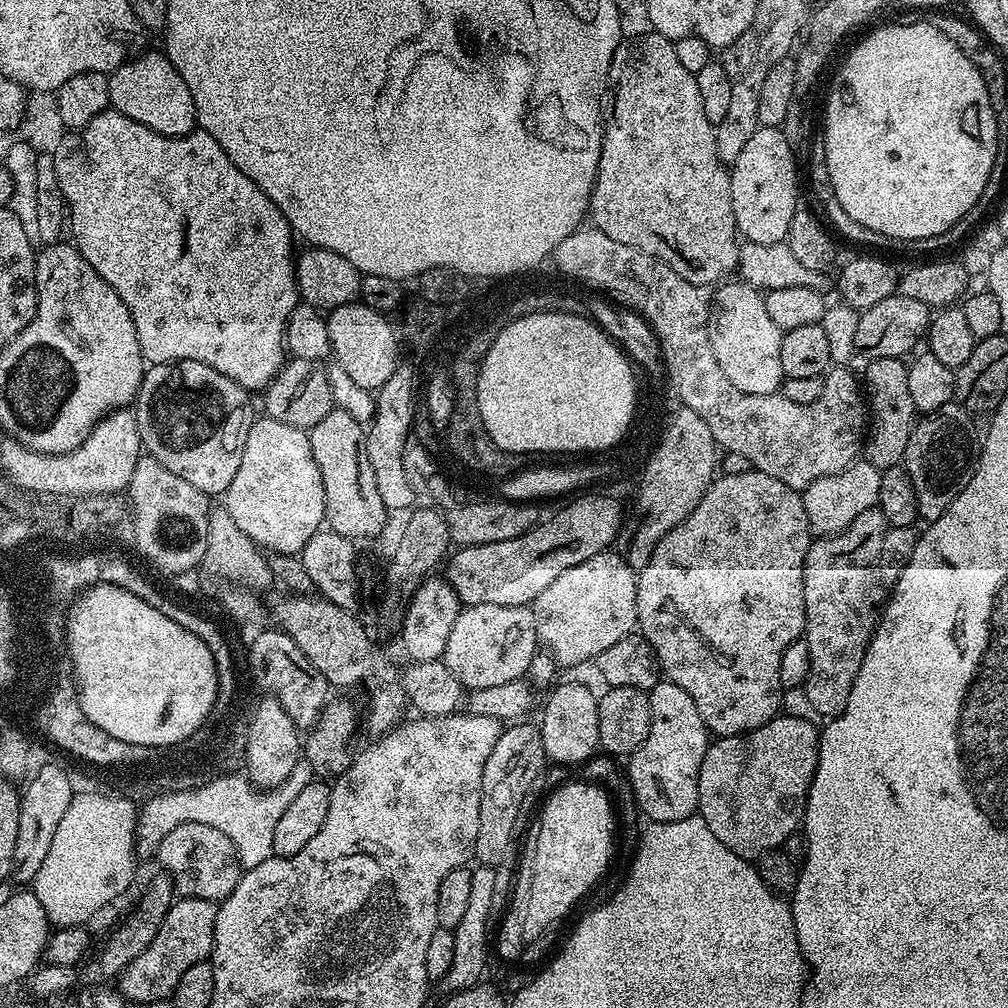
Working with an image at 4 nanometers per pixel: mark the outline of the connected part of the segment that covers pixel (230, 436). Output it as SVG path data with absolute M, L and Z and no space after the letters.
M174 360L170 364L151 365L144 373L134 401L143 451L158 458L166 470L178 474L178 478L190 482L190 486L209 497L219 497L228 491L230 482L234 482L234 474L238 474L238 466L242 463L242 450L246 450L246 434L250 434L254 419L248 399L250 393L247 388L238 386L238 382L226 378L226 374L218 374L218 370L202 362Z

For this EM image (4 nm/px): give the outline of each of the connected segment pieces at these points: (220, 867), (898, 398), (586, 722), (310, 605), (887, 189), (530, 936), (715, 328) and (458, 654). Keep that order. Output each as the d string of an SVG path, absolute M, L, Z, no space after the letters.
M202 822L174 826L174 830L162 838L154 856L160 859L164 867L161 869L171 878L175 895L180 898L189 896L219 902L234 891L242 875L234 842L230 842L226 834L214 830L214 826L202 826Z
M878 357L869 359L865 364L862 384L866 389L866 407L870 413L866 459L875 468L883 470L903 461L906 442L910 442L910 434L917 422L918 413L914 406L914 398L910 398L908 366L902 363L900 357Z
M557 683L548 692L553 691L544 704L544 717L538 720L542 746L545 747L544 754L549 761L557 760L560 764L580 766L597 755L600 748L600 739L598 738L600 701L597 693L592 693L584 684L559 684Z
M282 594L272 604L272 616L277 620L279 631L285 632L292 641L314 662L318 669L318 674L326 678L333 689L336 688L360 688L364 687L364 692L368 695L368 708L372 713L368 716L368 728L372 734L383 734L391 732L397 724L401 723L400 716L408 704L408 695L404 692L404 682L401 673L396 672L394 665L388 661L388 656L368 637L368 632L352 617L353 613L349 609L338 606L334 602L321 598L319 595L297 595Z
M931 23L924 24L888 24L885 28L876 28L848 57L840 68L840 73L832 80L832 89L828 92L828 101L824 104L824 137L822 143L826 150L826 166L830 174L830 182L834 186L834 194L854 218L862 226L874 230L878 234L888 237L889 241L896 240L932 240L943 232L948 232L964 215L975 209L978 198L986 186L986 182L992 173L994 162L998 159L996 152L996 115L990 102L990 94L986 90L986 82L982 74L966 58L964 51L942 30L932 27Z
M587 782L564 784L544 804L536 837L519 857L520 873L511 903L522 910L520 924L526 942L536 940L551 924L556 924L596 883L608 868L612 856L612 831L618 821L612 803L598 786Z
M732 282L721 283L715 289L716 297L713 295L710 300L708 333L714 358L718 366L722 366L722 374L726 374L738 390L767 396L779 393L780 385L786 379L780 357L781 330L774 326L770 314L766 314L761 289L743 282L728 283Z
M469 604L461 607L458 622L450 629L450 639L443 654L444 665L465 689L502 686L527 673L536 655L538 641L531 607Z

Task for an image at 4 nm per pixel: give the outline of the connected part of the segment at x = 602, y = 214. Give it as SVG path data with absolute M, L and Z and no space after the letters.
M645 30L641 36L625 39L616 47L606 92L609 97L616 96L616 101L604 114L602 154L588 203L591 223L602 234L614 238L614 242L634 246L666 262L670 270L682 274L691 284L715 285L731 277L728 275L737 271L740 262L736 219L732 213L732 177L718 158L716 130L706 118L706 110L702 110L696 74L681 65L673 41Z

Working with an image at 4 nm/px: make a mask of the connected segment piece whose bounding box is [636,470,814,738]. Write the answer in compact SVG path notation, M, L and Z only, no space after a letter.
M755 470L746 474L730 474L729 476L720 474L713 479L702 498L702 502L698 502L698 506L694 506L692 513L681 524L674 526L674 530L670 530L670 534L666 534L662 538L662 542L658 542L658 546L654 546L654 554L650 554L650 562L646 562L646 566L639 569L636 582L637 625L644 621L648 608L660 606L660 598L670 598L672 602L678 604L678 616L680 616L680 612L682 612L682 616L686 614L690 618L690 622L714 644L714 648L720 648L732 660L732 666L726 666L726 680L724 678L712 678L712 680L710 678L708 680L684 680L684 678L680 678L682 682L686 682L687 692L690 694L690 698L694 698L694 706L698 706L698 714L702 714L702 722L708 727L709 733L713 737L742 736L745 732L752 732L758 726L770 722L781 711L780 695L782 695L782 689L778 670L782 667L782 654L786 654L786 646L790 646L790 642L799 640L804 635L804 627L806 626L804 559L813 539L814 533L808 527L808 519L804 509L804 497L797 489L778 482L778 478L770 478L770 474Z

